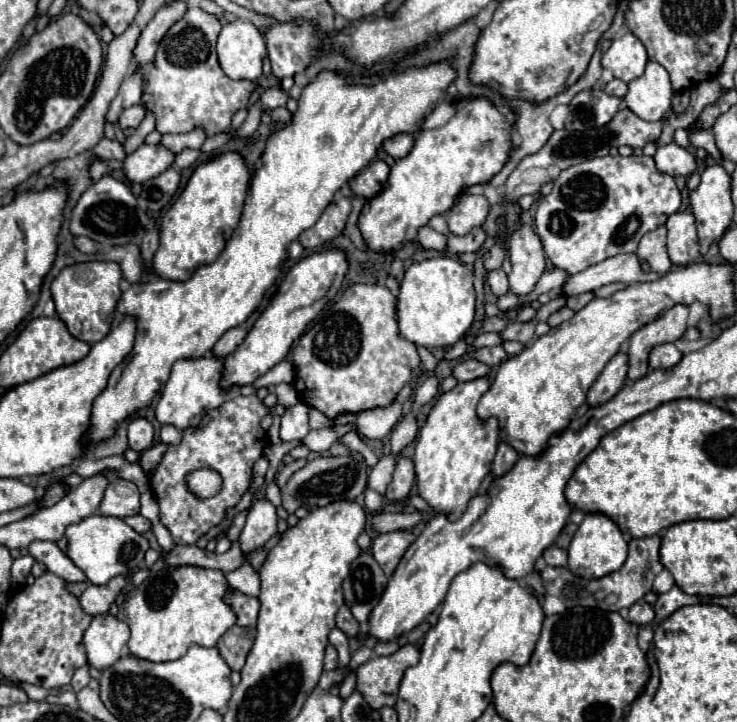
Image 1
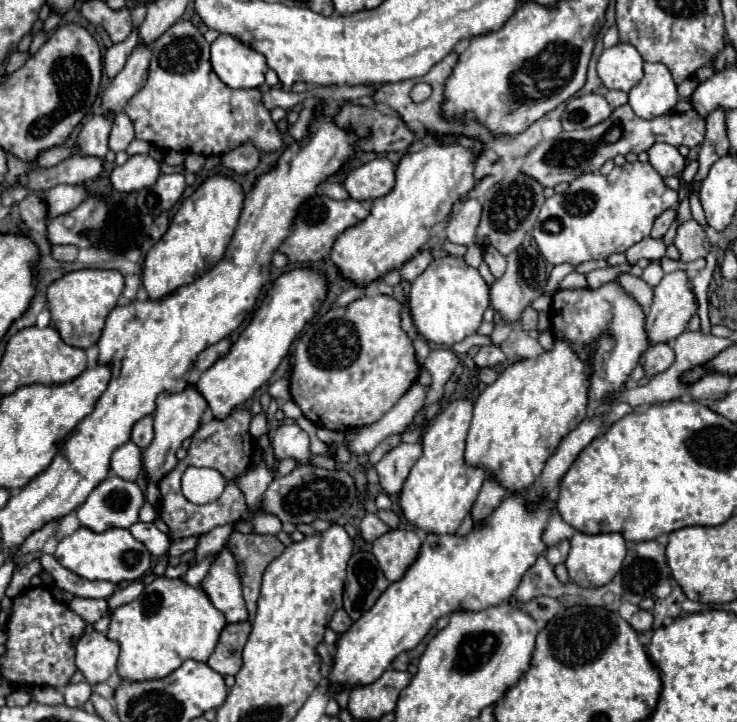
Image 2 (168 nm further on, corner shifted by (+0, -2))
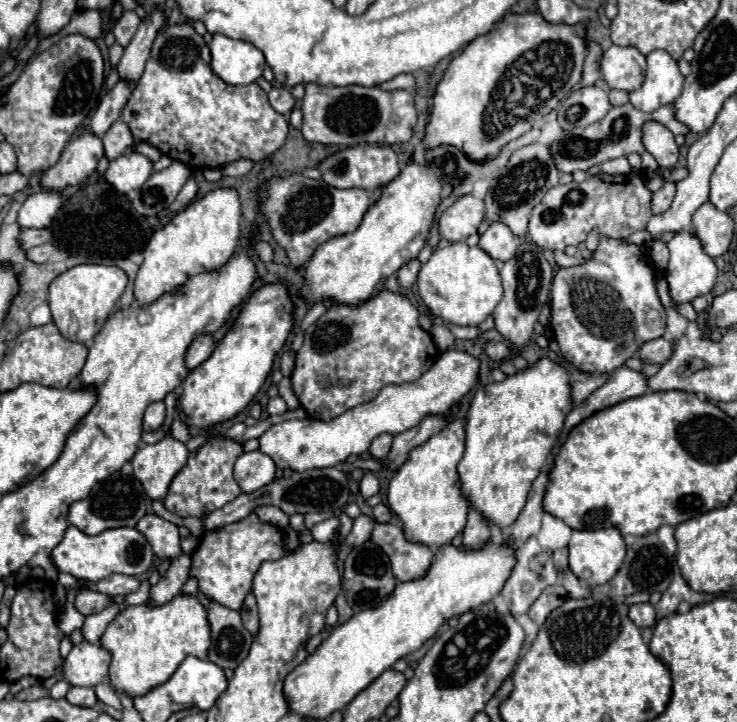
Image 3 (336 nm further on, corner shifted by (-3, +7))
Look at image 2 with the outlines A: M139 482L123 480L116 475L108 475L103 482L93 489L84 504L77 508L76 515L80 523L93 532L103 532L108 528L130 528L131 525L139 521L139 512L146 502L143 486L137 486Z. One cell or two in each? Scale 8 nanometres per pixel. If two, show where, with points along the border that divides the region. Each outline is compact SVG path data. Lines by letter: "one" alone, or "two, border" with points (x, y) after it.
A: one

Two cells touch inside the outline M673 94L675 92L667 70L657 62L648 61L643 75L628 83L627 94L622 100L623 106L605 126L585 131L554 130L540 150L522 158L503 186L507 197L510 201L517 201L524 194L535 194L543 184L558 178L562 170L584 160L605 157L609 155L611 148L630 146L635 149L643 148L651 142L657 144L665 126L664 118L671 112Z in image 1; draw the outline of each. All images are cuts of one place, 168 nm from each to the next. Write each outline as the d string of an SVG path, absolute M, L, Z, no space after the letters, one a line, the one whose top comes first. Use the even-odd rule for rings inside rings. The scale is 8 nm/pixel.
M648 61L643 75L628 83L622 104L642 120L656 122L671 112L673 94L667 70L657 62Z
M621 106L619 112L605 126L585 131L554 130L540 150L522 158L519 165L507 178L503 189L510 201L517 201L524 194L535 194L543 184L558 178L558 174L561 174L562 170L567 170L570 166L575 166L577 163L584 162L584 160L605 157L609 155L611 148L630 146L631 149L635 149L643 148L645 144L651 142L657 144L664 126L665 119L656 122L642 120L629 108Z

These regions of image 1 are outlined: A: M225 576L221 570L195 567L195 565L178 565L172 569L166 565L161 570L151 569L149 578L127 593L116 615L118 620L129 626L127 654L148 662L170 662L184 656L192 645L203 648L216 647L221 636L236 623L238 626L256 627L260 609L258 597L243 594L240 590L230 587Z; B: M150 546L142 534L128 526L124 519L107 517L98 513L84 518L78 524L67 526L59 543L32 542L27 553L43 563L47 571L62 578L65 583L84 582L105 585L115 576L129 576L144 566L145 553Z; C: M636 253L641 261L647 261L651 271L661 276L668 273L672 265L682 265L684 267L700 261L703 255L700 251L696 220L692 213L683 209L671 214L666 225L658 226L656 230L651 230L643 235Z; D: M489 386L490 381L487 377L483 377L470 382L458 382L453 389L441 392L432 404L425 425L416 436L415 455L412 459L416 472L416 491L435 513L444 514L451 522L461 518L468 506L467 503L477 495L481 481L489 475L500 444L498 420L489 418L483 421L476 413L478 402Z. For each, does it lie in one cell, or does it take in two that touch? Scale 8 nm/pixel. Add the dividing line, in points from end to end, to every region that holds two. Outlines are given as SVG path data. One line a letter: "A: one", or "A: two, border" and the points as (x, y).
A: two, border (230, 587), (225, 591), (222, 599), (234, 613), (236, 622)
B: two, border (59, 543), (64, 553), (80, 569), (89, 582)
C: two, border (666, 225), (665, 248), (672, 264)
D: one

